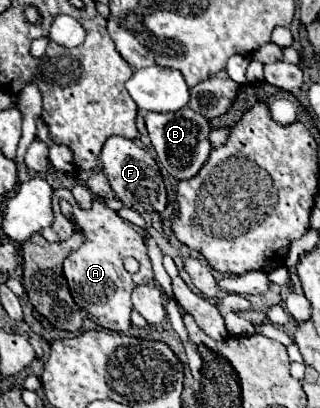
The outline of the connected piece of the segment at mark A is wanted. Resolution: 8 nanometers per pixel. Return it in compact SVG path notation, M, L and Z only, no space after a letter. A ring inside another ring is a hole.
M57 188L53 192L53 212L55 212L53 226L41 232L41 236L47 242L63 242L75 232L75 228L79 228L87 238L83 242L83 246L79 246L79 250L71 252L63 262L63 274L67 278L73 300L77 302L79 308L83 308L91 316L91 320L97 326L103 326L103 328L115 330L115 332L125 332L131 326L131 320L129 320L129 314L131 314L131 290L137 284L153 282L153 268L151 268L151 262L147 258L147 248L145 248L143 236L139 232L135 232L135 228L129 222L125 222L115 210L111 210L99 198L95 198L91 210L81 210L79 204L75 202L71 190L67 190L67 188ZM59 200L71 202L75 222L69 222L61 214ZM125 256L135 256L141 262L139 272L129 274L123 268L123 258Z

